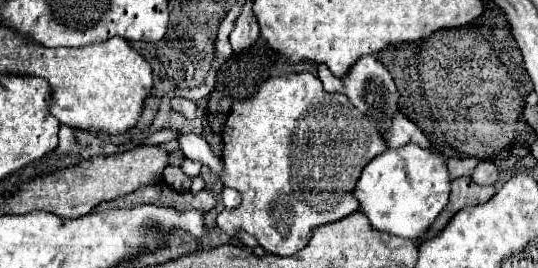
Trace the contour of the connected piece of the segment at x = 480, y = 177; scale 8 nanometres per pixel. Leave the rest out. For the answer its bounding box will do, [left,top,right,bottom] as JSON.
[471,162,499,184]

